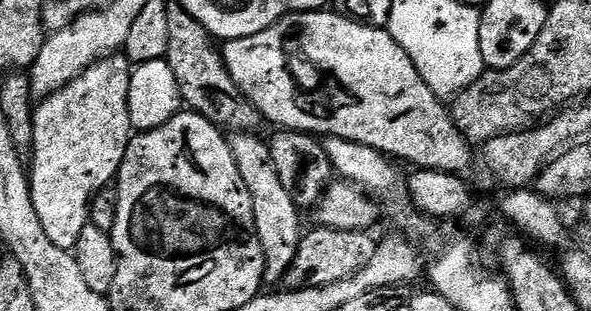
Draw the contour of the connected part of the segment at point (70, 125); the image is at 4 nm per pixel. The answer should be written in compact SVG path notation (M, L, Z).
M121 53L111 54L109 58L92 63L79 78L37 103L34 111L34 167L31 165L28 170L30 195L36 216L40 216L40 224L44 224L44 232L48 232L48 240L52 240L56 248L73 251L80 232L91 225L92 201L117 179L118 169L122 166L132 137L128 112L131 73L132 63L129 58Z

